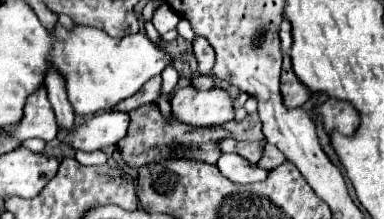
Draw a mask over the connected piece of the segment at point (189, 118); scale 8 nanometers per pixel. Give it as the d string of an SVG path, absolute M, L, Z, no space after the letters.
M184 86L174 92L172 96L172 114L180 122L188 122L192 126L216 126L216 124L226 124L234 120L234 100L230 94L222 88L212 88L212 90L196 90L194 86Z

